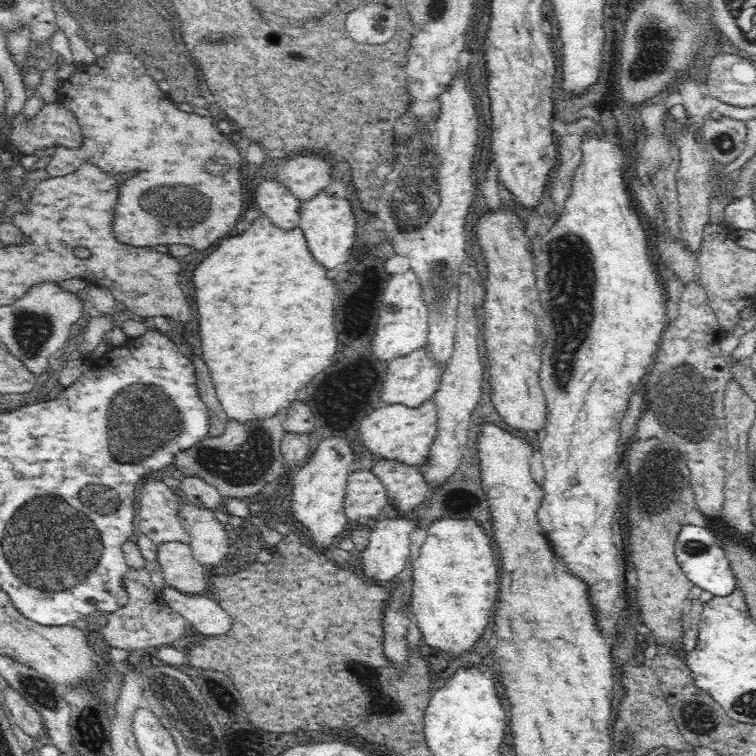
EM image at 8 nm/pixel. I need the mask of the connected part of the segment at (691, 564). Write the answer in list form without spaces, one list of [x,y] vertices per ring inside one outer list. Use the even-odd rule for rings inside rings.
[[[694,524],[682,525],[675,540],[675,557],[684,574],[697,587],[714,596],[728,596],[734,592],[735,576],[731,571],[728,556],[721,539],[716,538],[712,530]]]

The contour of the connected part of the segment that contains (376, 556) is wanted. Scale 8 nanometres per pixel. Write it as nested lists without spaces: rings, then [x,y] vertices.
[[[381,515],[374,519],[374,529],[369,531],[368,544],[361,552],[363,574],[374,577],[376,580],[382,580],[388,584],[393,584],[396,575],[406,566],[408,554],[410,554],[410,544],[412,544],[412,532],[418,530],[418,520],[408,518],[408,516],[387,517]]]

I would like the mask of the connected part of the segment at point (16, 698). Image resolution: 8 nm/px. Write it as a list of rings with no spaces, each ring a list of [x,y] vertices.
[[[4,686],[4,706],[13,714],[14,728],[22,728],[30,738],[38,738],[42,733],[43,718],[39,712],[30,706],[16,690]]]

